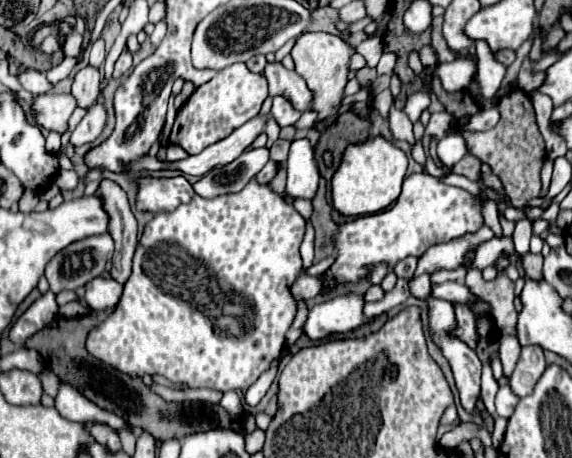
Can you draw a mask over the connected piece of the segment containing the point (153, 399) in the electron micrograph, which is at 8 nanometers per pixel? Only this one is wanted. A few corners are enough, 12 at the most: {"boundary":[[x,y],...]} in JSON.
{"boundary":[[109,311],[57,317],[31,337],[61,383],[161,441],[215,427],[85,349]]}

